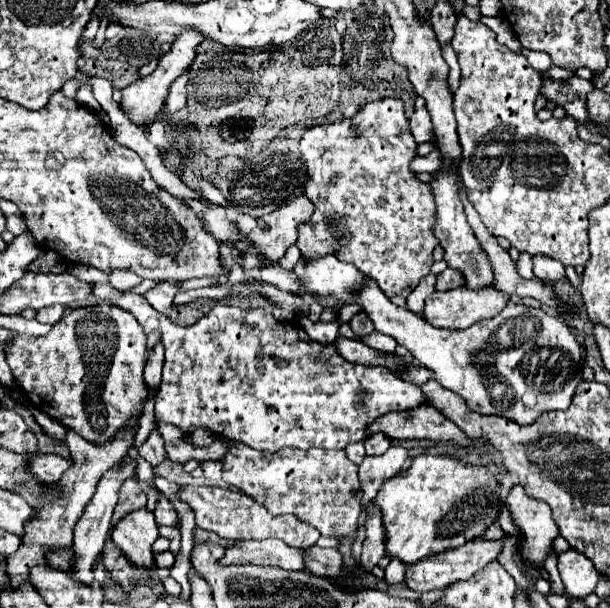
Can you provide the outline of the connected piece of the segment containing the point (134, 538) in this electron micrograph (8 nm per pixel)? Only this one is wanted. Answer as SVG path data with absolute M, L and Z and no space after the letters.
M147 508L129 512L113 526L111 538L131 564L137 564L137 568L151 568L151 572L147 572L149 580L159 582L159 568L155 568L155 558L151 554L151 544L159 538L153 512Z

